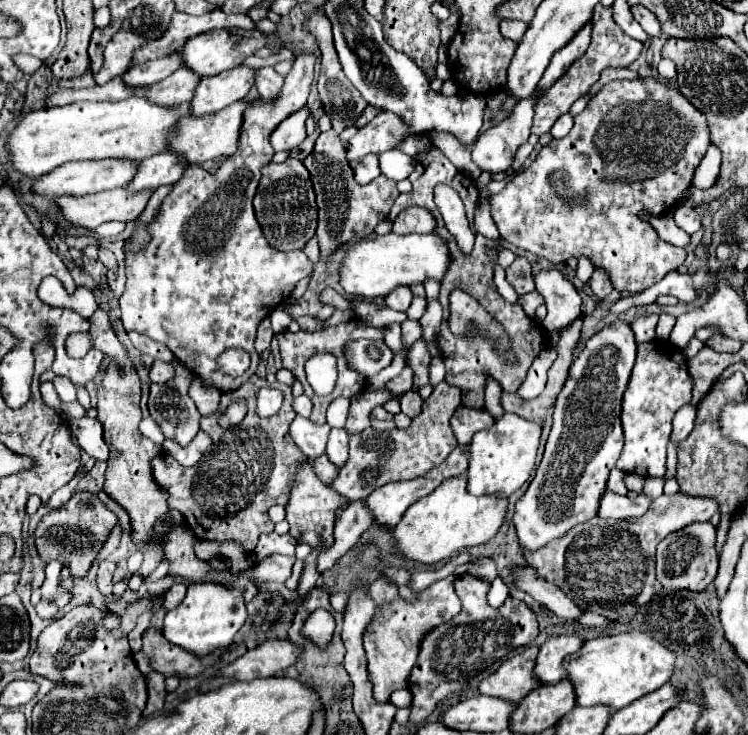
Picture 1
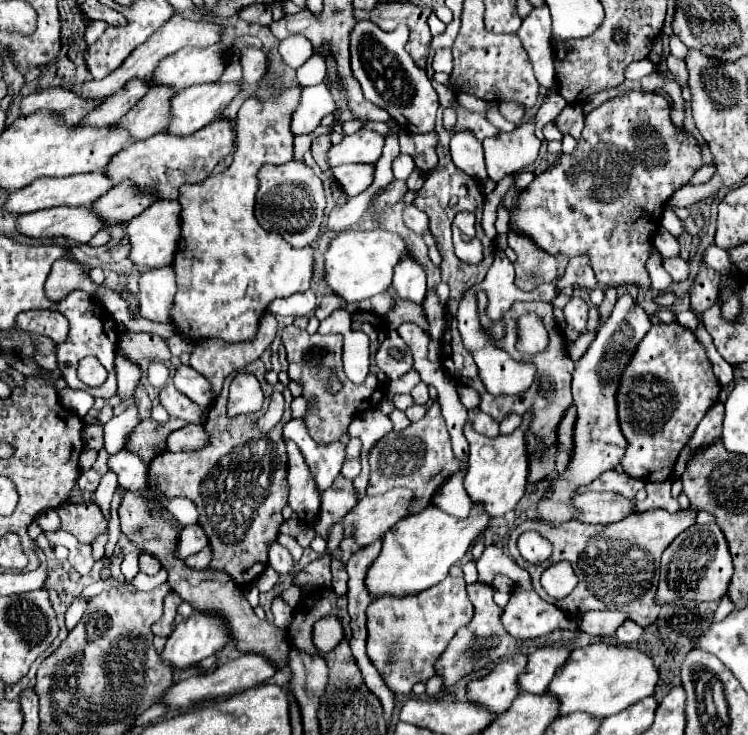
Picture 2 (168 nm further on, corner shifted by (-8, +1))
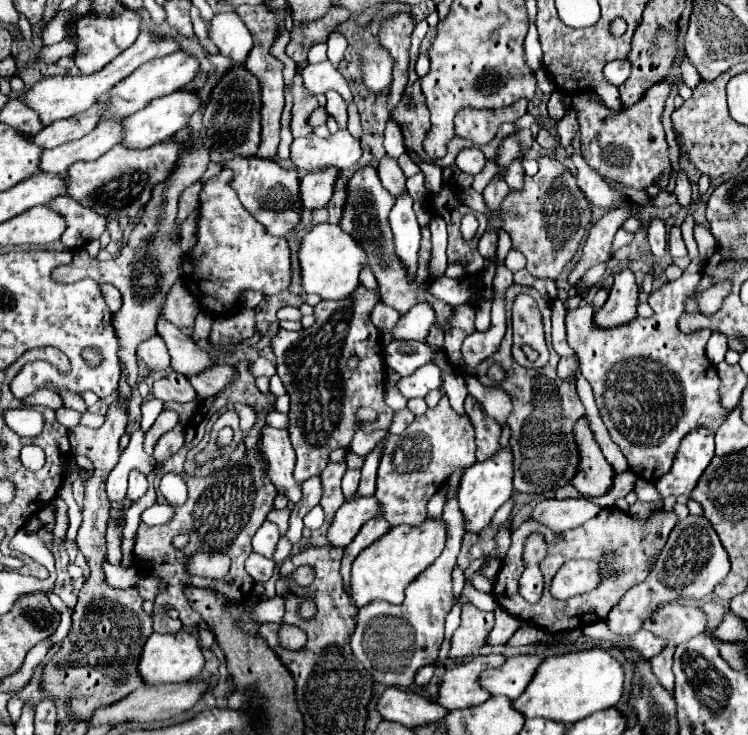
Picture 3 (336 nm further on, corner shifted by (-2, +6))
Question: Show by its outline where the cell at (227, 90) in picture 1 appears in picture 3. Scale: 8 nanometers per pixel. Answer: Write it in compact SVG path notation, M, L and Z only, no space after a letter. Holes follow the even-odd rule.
M188 91L188 93L170 93L168 97L158 97L152 101L152 105L148 105L148 109L140 109L140 113L134 113L130 117L126 117L124 121L124 137L120 141L120 145L128 147L128 149L144 149L150 147L154 143L166 141L168 137L172 137L178 129L186 127L190 121L190 115L200 107L200 99L196 91Z

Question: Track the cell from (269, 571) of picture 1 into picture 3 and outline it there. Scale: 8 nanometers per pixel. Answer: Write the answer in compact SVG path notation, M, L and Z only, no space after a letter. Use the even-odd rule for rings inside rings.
M264 521L264 525L256 531L254 539L252 539L252 547L256 553L264 555L264 557L272 557L274 553L274 547L280 539L280 533L278 533L278 527L272 523L272 521Z

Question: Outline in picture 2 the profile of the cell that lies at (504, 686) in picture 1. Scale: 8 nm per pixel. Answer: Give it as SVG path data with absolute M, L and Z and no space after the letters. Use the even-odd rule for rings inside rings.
M518 652L512 658L504 658L496 668L482 680L472 680L468 684L468 700L488 706L492 712L506 712L514 698L522 692L518 686L518 676L522 674L528 656Z

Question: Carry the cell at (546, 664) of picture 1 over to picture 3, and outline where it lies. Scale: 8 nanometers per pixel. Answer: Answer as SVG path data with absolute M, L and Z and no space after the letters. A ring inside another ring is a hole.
M538 655L508 657L502 667L484 669L484 673L480 673L480 685L484 685L484 689L488 689L490 695L504 695L510 697L510 701L514 701L514 697L526 689L528 681L532 681L540 659L542 657Z

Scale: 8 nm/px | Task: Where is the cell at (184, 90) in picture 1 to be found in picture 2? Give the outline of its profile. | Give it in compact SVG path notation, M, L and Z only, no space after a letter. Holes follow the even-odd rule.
M158 86L158 90L150 90L118 124L130 130L134 142L146 140L156 132L166 130L170 124L170 98L178 94L176 90L166 90L166 86Z

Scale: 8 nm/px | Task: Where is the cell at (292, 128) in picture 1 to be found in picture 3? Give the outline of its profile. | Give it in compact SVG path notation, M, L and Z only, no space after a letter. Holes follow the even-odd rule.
M326 59L316 65L308 65L302 71L304 77L304 87L310 93L326 93L329 90L339 92L346 104L349 105L352 99L352 93L344 75Z

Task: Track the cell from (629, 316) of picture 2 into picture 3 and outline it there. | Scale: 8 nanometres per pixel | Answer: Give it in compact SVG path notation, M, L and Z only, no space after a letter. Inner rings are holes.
M622 269L614 275L614 285L610 289L610 297L602 309L596 313L596 325L600 327L616 327L632 321L638 305L638 285L632 269Z

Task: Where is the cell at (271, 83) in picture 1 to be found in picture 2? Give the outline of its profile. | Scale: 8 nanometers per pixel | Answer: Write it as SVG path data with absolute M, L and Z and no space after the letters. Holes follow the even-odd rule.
M248 46L242 50L240 62L244 68L242 82L258 86L258 82L262 80L262 74L266 74L266 54L254 46Z

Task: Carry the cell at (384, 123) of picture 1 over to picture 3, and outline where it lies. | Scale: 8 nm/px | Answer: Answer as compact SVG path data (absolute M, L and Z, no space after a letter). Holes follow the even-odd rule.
M346 129L338 131L334 135L330 135L328 139L320 139L316 135L308 135L308 137L300 137L294 139L290 145L290 159L292 165L300 171L324 171L328 167L336 167L336 169L348 169L354 163L358 163L358 159L362 157L362 147L360 141L354 139Z

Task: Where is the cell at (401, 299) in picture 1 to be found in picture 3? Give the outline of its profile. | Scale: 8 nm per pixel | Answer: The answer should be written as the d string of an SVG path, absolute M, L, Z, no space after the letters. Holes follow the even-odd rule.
M408 191L396 197L396 205L390 211L390 225L394 231L396 255L402 259L408 269L408 275L412 277L416 271L416 257L420 247L420 225L416 221L412 197L408 195Z

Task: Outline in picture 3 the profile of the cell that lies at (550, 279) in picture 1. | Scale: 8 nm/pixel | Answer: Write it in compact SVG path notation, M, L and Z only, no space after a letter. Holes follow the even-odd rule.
M694 259L682 273L680 279L664 283L660 289L650 293L648 305L652 307L654 315L650 319L636 317L628 325L620 325L616 329L600 329L594 325L594 307L584 305L578 309L572 309L566 315L566 331L568 331L568 345L574 349L574 353L580 357L582 375L588 379L588 383L594 389L596 405L600 409L600 417L604 425L608 427L608 433L612 441L620 447L622 455L628 459L632 471L646 479L656 483L662 475L666 475L672 469L672 461L676 457L678 445L684 439L686 433L706 427L712 433L724 423L724 417L728 417L728 409L720 403L720 377L716 373L716 367L706 357L706 343L712 335L710 329L700 329L694 335L684 335L678 329L678 317L684 313L684 303L688 297L694 297L698 301L698 309L704 315L714 315L728 293L732 291L730 281L722 281L706 289L704 293L696 295L696 287L702 277L702 259Z

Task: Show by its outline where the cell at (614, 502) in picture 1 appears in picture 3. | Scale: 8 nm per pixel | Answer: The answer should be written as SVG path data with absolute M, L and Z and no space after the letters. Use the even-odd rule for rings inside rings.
M544 499L540 501L534 511L530 513L532 521L546 525L548 529L562 533L572 527L586 523L588 519L596 517L600 507L594 505L590 499Z

